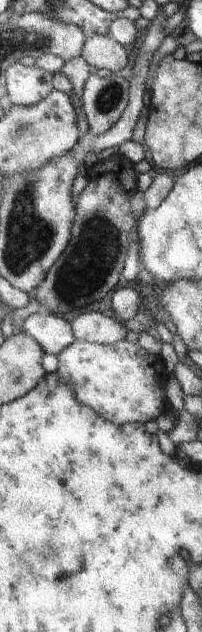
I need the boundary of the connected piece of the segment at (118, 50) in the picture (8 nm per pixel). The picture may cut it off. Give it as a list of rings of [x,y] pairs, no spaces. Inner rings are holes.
[[[106,35],[89,37],[82,57],[91,64],[92,68],[108,69],[112,73],[121,72],[131,64],[127,48]]]

